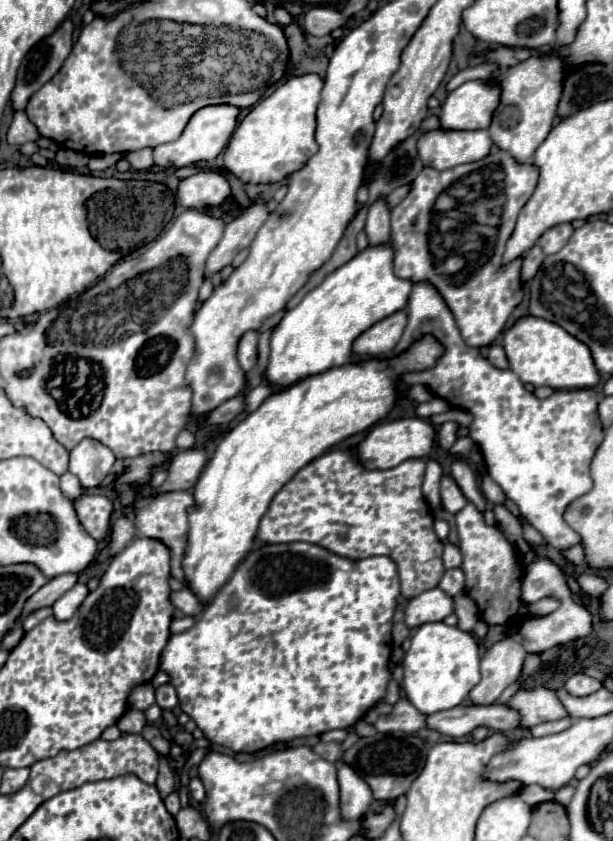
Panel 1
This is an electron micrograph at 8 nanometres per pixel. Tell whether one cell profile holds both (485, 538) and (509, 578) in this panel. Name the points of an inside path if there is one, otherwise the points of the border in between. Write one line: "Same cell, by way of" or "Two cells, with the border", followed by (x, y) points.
Same cell, by way of (504, 555)

